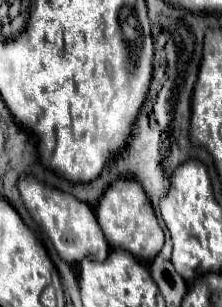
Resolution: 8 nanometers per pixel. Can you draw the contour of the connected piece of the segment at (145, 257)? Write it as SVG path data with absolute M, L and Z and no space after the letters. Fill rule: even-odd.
M118 177L118 181L114 181L114 185L106 189L106 193L98 201L96 217L110 247L126 249L144 263L154 259L164 247L164 231L158 225L150 199L146 197L142 185L134 181L134 177Z

